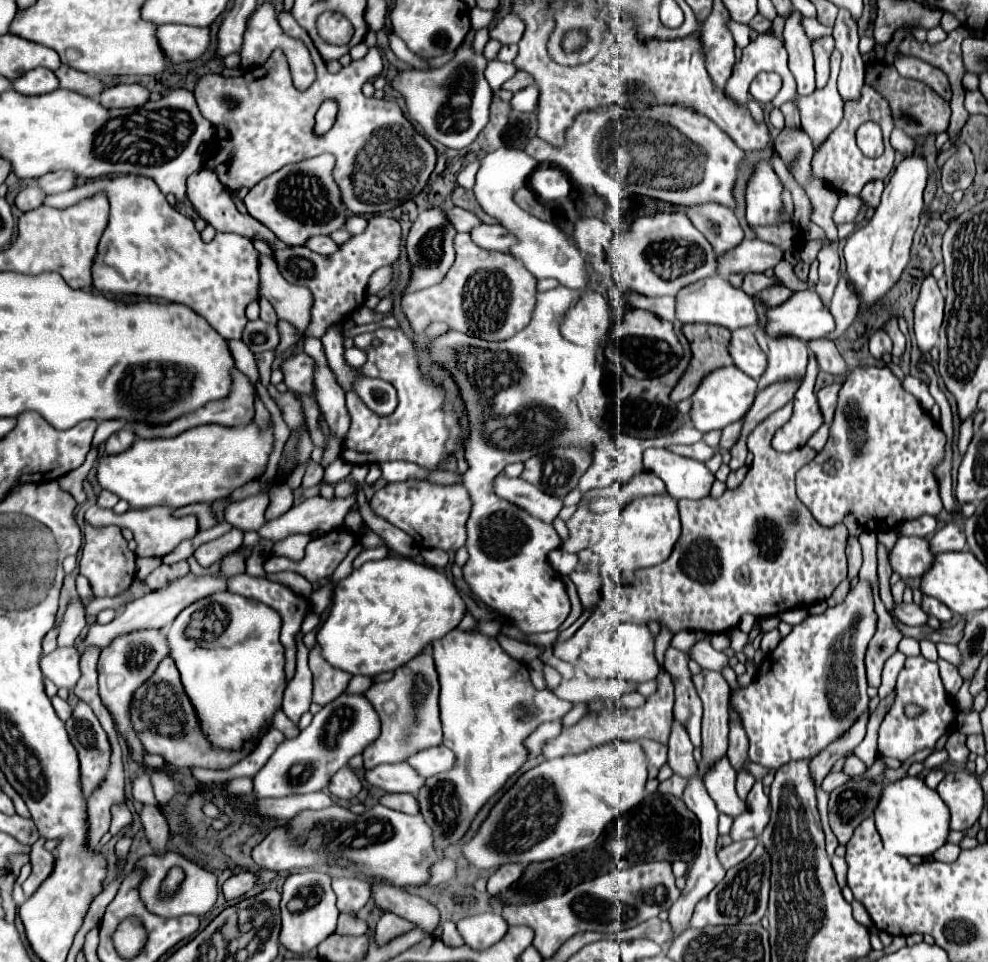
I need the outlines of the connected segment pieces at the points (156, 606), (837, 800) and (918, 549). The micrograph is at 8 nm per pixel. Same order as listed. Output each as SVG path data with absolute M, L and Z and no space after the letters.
M188 573L186 577L180 577L176 581L172 581L170 585L158 589L158 591L152 591L140 599L134 599L132 603L126 605L124 611L118 611L118 615L114 617L114 621L110 621L108 625L98 625L94 623L92 629L88 631L86 639L80 643L80 653L88 647L88 645L96 645L96 647L106 647L106 643L110 643L110 639L118 637L118 635L124 635L124 633L130 633L130 631L136 631L136 629L154 629L154 627L166 627L170 625L176 615L186 609L188 605L192 605L194 601L202 599L202 597L208 597L212 593L218 593L218 591L226 591L228 589L228 577L222 575L222 573L214 573L214 575L204 575L204 577L198 577L194 573Z
M860 777L836 787L830 795L830 827L838 837L840 845L846 845L854 829L868 817L874 815L878 799L882 797L886 783L876 783L874 779Z
M900 537L890 551L890 565L896 573L910 579L922 579L932 567L934 553L926 537Z

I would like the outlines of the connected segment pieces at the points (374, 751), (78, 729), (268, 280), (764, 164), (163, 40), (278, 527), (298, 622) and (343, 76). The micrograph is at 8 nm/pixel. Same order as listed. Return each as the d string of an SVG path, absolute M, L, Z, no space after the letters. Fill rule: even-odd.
M430 653L416 655L410 663L396 669L390 681L374 683L364 697L372 703L380 717L380 737L362 753L364 769L374 769L382 763L404 763L414 753L442 743L438 717L438 675Z
M78 701L72 717L66 721L66 731L80 759L80 783L84 795L90 795L102 785L110 769L110 743L92 709Z
M260 255L260 279L262 279L262 297L266 297L274 309L278 319L288 321L298 331L306 331L310 325L310 309L314 297L310 289L288 283L272 257Z
M760 161L754 177L748 183L746 219L750 225L780 225L784 223L784 185L768 161Z
M162 25L158 27L160 47L166 51L172 63L184 63L200 59L210 47L210 29L186 27L186 25Z
M356 495L350 499L324 499L312 497L300 505L294 505L282 517L264 525L264 539L282 541L290 535L310 535L314 531L334 531L344 521L344 515L356 503Z
M246 573L242 575L234 575L230 579L230 591L238 593L238 595L244 595L244 597L256 597L258 601L274 607L280 615L282 615L282 633L280 633L280 641L286 649L286 679L290 681L294 677L294 671L296 671L296 635L300 633L300 627L302 627L302 621L306 619L308 611L310 611L310 603L306 597L298 595L296 591L292 591L290 587L282 585L282 583L276 583L276 581L270 581L266 577L250 577Z
M284 11L278 21L286 35L304 41L310 49L316 65L316 81L306 91L298 91L292 85L288 59L282 49L276 49L270 59L256 69L236 77L208 73L200 77L194 87L200 113L210 119L218 131L228 131L234 147L228 171L226 175L220 175L222 185L230 191L238 191L242 187L250 189L260 179L288 163L316 157L320 153L332 153L336 157L334 179L340 185L350 213L382 213L416 197L426 187L436 167L436 149L412 127L396 101L368 99L362 95L364 82L382 73L382 55L378 47L372 47L364 59L352 61L342 71L330 73L306 29L302 29L296 19ZM330 97L338 101L338 117L330 131L318 135L314 131L314 115L320 103Z

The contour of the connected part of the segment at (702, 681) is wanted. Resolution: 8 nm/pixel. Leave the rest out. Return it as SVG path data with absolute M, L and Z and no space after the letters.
M702 669L698 675L692 675L694 687L704 703L704 719L702 719L702 759L698 764L698 774L702 779L706 771L714 765L714 759L720 759L728 751L728 697L730 687L720 671Z

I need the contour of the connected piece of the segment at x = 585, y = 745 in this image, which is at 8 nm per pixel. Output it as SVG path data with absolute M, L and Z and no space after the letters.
M662 669L658 675L658 691L654 695L650 695L646 699L646 703L638 709L622 709L618 713L606 713L606 715L586 715L582 717L576 725L564 729L558 739L552 739L550 743L546 743L544 747L544 757L552 759L552 757L564 757L564 755L576 755L576 753L584 753L590 747L598 747L598 745L606 745L612 741L636 741L640 737L658 741L662 745L668 743L670 739L670 731L672 731L672 721L674 721L674 685L670 681L670 675Z

